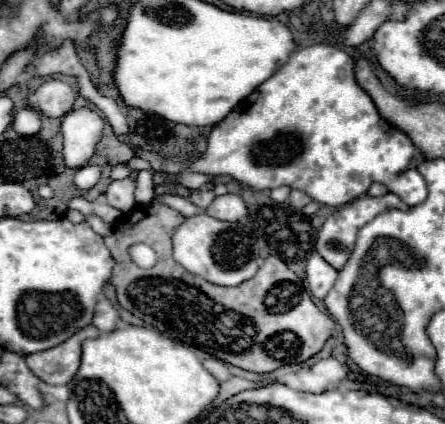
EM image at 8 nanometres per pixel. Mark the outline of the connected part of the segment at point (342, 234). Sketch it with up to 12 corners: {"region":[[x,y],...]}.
{"region":[[392,192],[360,196],[328,216],[316,252],[342,270],[356,234],[382,210],[408,210]]}

